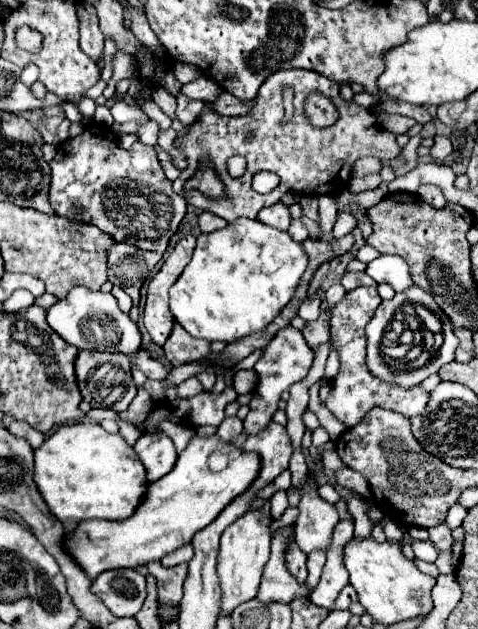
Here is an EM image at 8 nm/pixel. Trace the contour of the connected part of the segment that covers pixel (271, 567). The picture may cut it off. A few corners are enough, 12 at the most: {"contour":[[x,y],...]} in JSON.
{"contour":[[283,536],[271,540],[261,576],[261,602],[289,604],[311,596],[283,564]]}

